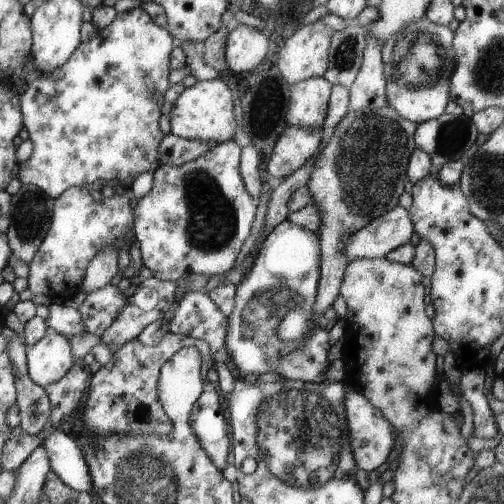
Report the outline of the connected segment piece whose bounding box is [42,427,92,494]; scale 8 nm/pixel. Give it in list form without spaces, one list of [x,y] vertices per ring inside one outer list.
[[[56,427],[56,430],[44,428],[42,446],[48,450],[51,470],[74,491],[91,494],[91,474],[82,449],[72,440],[68,431]]]

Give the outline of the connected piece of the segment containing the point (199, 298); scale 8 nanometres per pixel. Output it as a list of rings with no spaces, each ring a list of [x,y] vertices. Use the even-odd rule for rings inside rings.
[[[183,292],[168,321],[170,333],[205,340],[211,348],[213,360],[232,365],[226,348],[228,317],[222,314],[208,294]]]

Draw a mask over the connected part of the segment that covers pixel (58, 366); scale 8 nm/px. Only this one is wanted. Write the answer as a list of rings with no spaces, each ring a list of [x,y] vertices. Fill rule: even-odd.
[[[50,330],[34,346],[28,348],[27,370],[41,387],[60,380],[75,363],[69,338]]]

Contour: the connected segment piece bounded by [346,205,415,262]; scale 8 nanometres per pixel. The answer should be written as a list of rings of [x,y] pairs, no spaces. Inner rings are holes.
[[[398,205],[348,236],[346,258],[348,262],[352,262],[358,258],[386,257],[392,250],[410,242],[414,233],[410,213],[406,208]]]

